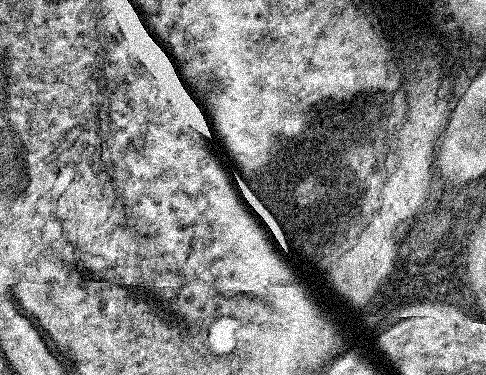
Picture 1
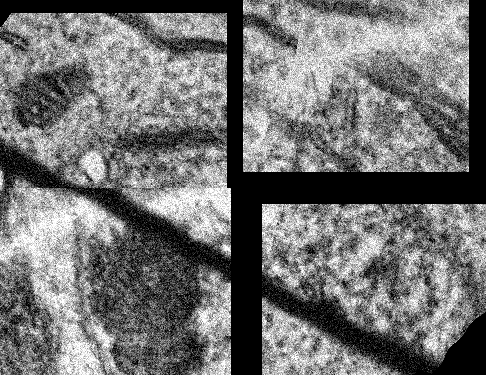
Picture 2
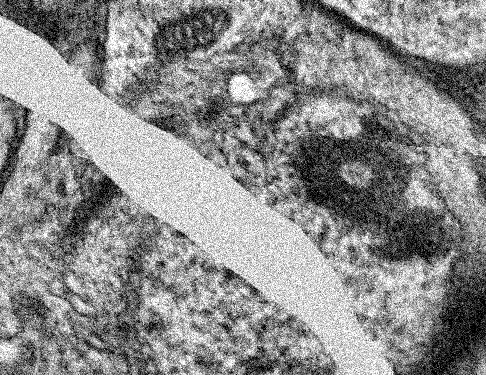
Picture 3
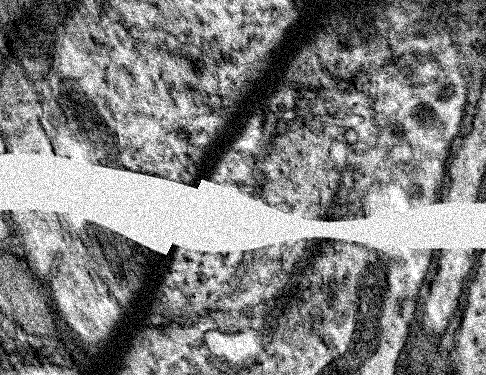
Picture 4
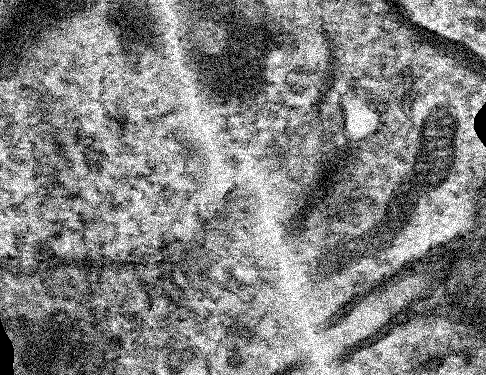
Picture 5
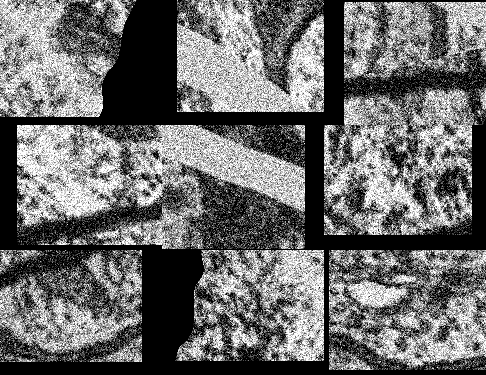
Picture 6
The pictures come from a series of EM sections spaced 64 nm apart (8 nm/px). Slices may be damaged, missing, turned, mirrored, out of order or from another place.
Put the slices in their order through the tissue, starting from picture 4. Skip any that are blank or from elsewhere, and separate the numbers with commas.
4, 5, 3, 1, 2, 6

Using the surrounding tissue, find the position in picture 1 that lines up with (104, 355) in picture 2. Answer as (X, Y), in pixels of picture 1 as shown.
(388, 173)

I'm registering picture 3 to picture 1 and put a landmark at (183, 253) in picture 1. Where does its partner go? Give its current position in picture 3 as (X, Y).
(218, 155)

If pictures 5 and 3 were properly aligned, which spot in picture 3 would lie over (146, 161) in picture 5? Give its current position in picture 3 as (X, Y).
(238, 316)

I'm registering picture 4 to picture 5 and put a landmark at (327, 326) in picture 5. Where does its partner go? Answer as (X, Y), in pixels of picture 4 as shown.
(436, 266)

